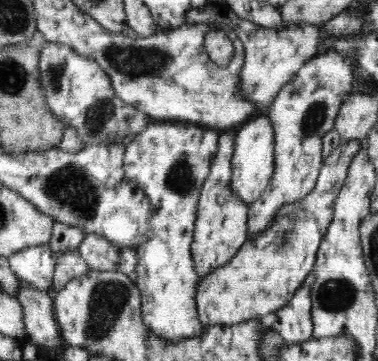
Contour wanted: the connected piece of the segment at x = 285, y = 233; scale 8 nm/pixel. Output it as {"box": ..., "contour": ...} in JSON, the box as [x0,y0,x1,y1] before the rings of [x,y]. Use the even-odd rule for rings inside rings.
{"box":[194,139,360,326],"contour":[[[356,139],[339,143],[323,161],[315,186],[300,201],[280,206],[270,227],[254,237],[249,235],[225,266],[219,266],[200,278],[194,301],[202,326],[232,325],[252,318],[261,319],[291,300],[305,277],[315,270],[316,254],[332,221],[334,202],[360,142]]]}

